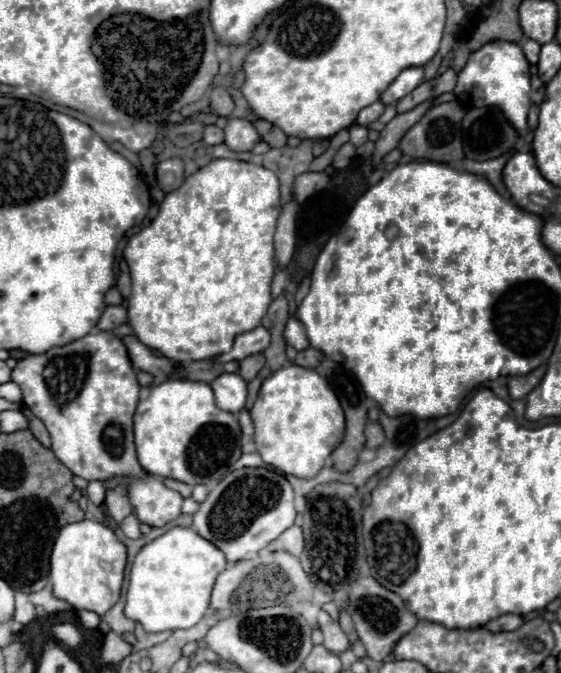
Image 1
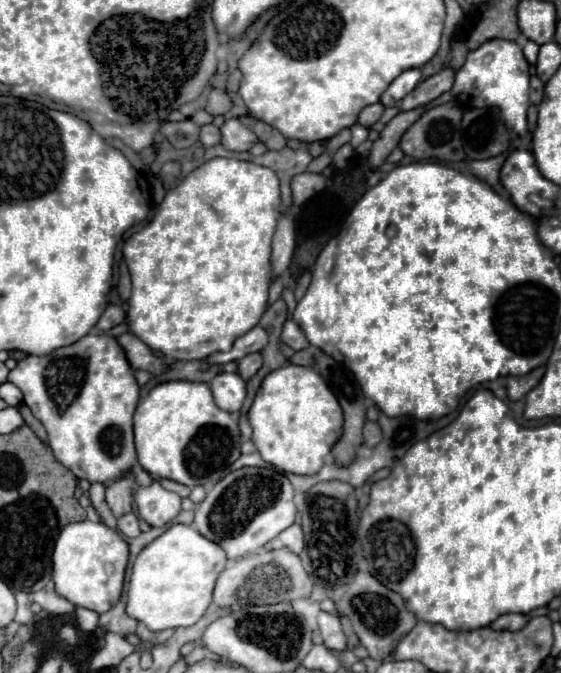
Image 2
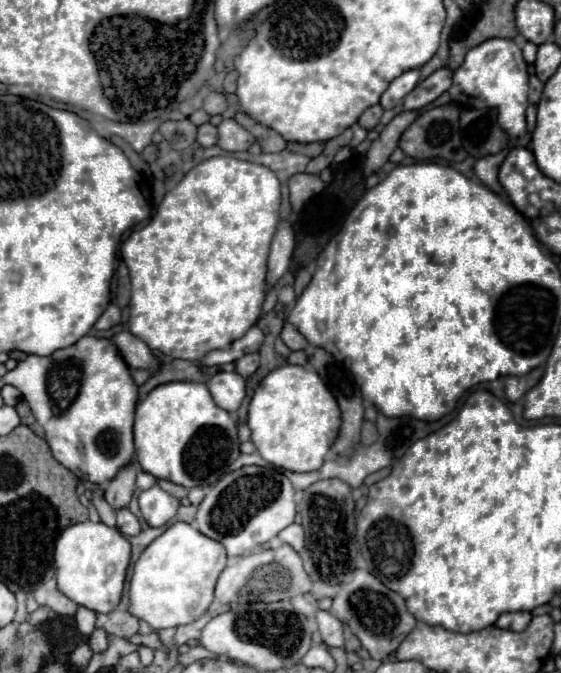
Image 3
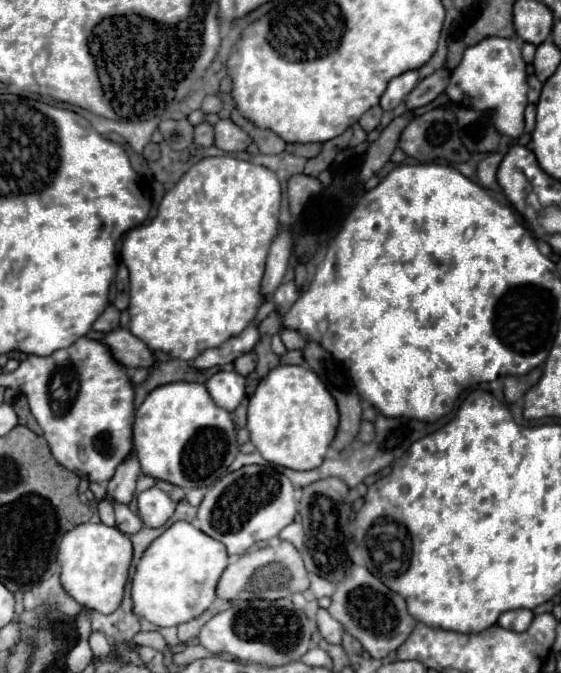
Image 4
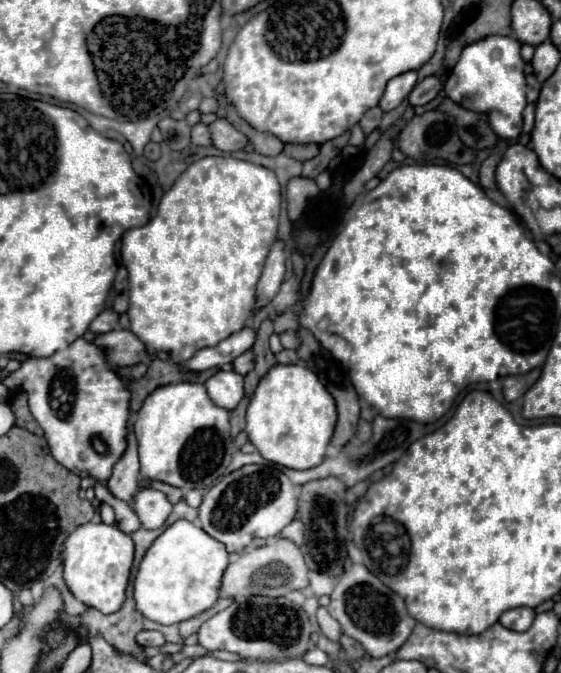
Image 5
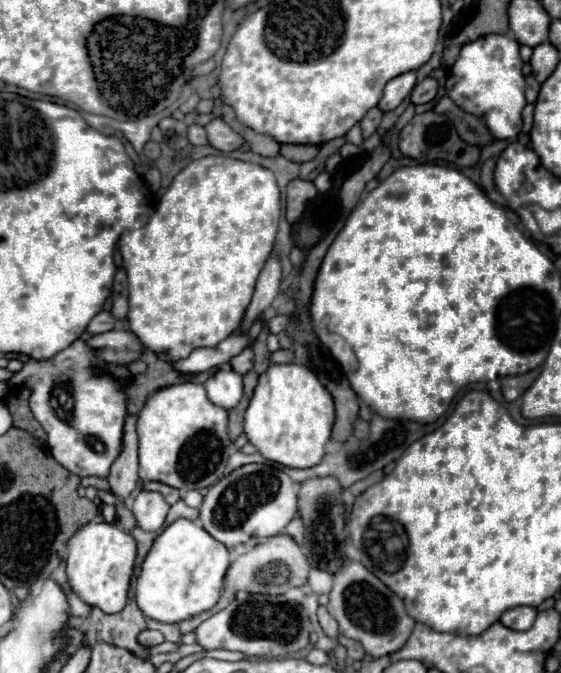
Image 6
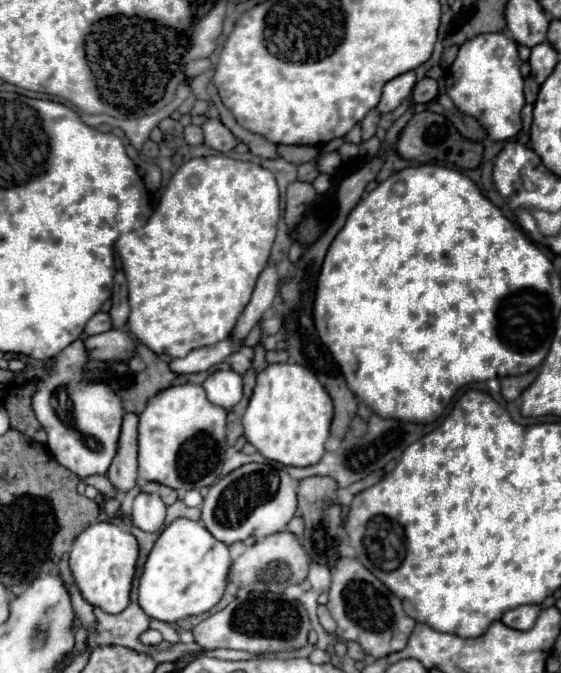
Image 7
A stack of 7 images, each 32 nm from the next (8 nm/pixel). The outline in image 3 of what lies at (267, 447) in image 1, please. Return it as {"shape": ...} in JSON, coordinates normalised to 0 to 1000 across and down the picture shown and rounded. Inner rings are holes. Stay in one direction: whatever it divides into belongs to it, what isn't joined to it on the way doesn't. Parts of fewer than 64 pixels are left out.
{"shape":[[[506,541],[499,547],[488,547],[456,577],[442,603],[442,636],[449,642],[453,663],[474,686],[520,701],[560,701],[578,689],[578,678],[602,648],[606,606],[595,588],[585,582],[581,571],[570,565],[570,559],[563,559],[556,547]]]}

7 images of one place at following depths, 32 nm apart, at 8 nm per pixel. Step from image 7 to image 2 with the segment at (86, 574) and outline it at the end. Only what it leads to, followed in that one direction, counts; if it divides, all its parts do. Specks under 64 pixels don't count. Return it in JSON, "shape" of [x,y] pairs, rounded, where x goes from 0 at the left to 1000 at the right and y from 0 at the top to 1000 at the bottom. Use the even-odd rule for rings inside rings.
{"shape":[[[150,773],[121,779],[100,802],[93,838],[93,859],[107,886],[135,900],[185,912],[203,903],[217,886],[221,850],[228,841],[228,808],[207,788],[182,776]]]}

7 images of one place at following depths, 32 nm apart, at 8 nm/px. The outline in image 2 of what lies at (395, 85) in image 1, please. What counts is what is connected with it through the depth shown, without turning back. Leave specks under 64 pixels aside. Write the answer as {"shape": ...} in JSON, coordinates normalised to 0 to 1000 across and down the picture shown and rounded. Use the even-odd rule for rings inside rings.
{"shape":[[[731,101],[720,104],[695,128],[692,134],[681,140],[677,152],[684,155],[684,160],[706,158],[727,137],[734,137],[734,131],[742,131],[742,125],[752,119],[752,107],[745,101]]]}

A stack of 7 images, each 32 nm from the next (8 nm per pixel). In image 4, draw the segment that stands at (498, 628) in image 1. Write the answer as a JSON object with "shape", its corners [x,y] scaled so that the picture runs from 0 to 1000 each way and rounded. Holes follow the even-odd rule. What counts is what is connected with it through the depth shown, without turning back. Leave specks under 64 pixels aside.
{"shape":[[[927,903],[927,906],[909,906],[909,909],[898,909],[888,921],[888,927],[895,933],[906,933],[906,936],[916,936],[916,939],[934,939],[945,924],[952,918],[952,909],[948,906],[938,906],[938,903]]]}

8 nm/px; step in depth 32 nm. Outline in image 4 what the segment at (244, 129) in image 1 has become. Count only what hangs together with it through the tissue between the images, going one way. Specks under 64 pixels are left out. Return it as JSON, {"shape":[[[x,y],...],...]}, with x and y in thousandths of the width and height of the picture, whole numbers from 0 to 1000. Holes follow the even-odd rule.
{"shape":[[[389,178],[381,184],[381,214],[399,226],[428,226],[446,214],[446,202],[431,196],[414,178]]]}

